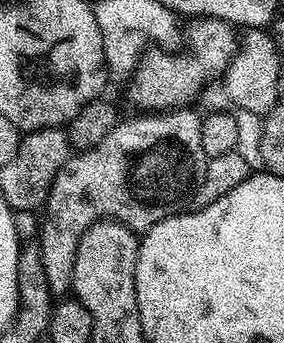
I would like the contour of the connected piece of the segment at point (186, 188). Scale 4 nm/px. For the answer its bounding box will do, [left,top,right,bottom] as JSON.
[38,108,205,296]

